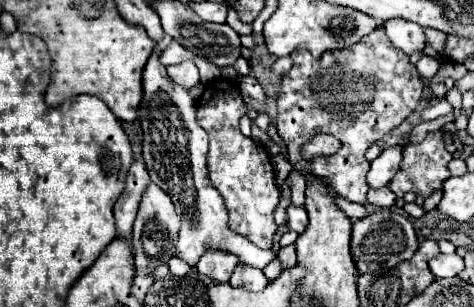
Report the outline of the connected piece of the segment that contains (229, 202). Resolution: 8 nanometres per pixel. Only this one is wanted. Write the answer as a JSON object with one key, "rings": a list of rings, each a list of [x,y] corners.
{"rings":[[[229,84],[219,92],[205,92],[201,96],[197,124],[209,134],[209,178],[223,196],[225,206],[229,206],[229,228],[259,248],[271,248],[273,234],[277,232],[273,212],[281,192],[275,184],[275,170],[265,146],[243,136],[239,130],[239,118],[245,116],[247,110],[239,88]]]}

